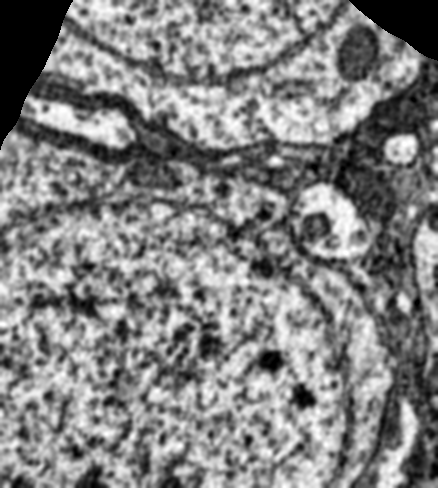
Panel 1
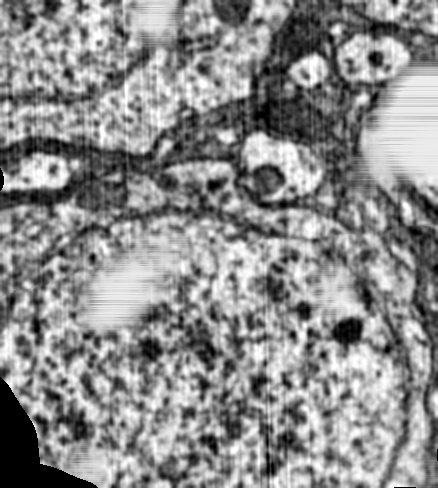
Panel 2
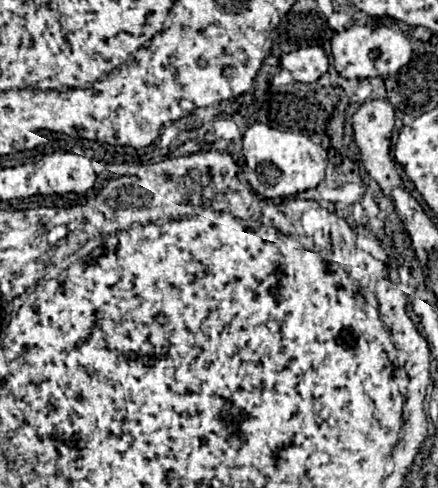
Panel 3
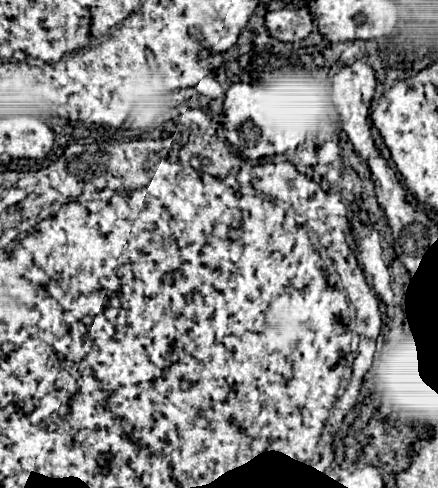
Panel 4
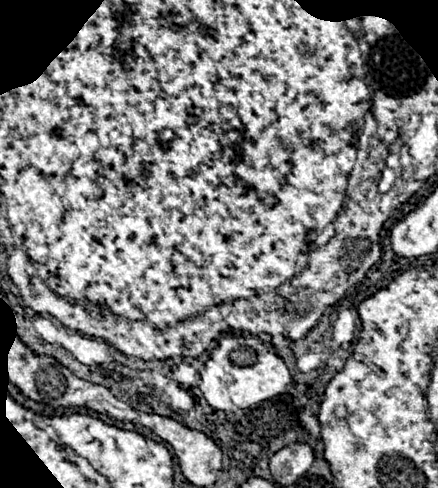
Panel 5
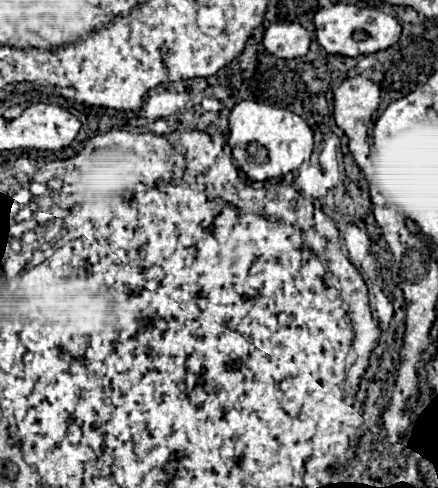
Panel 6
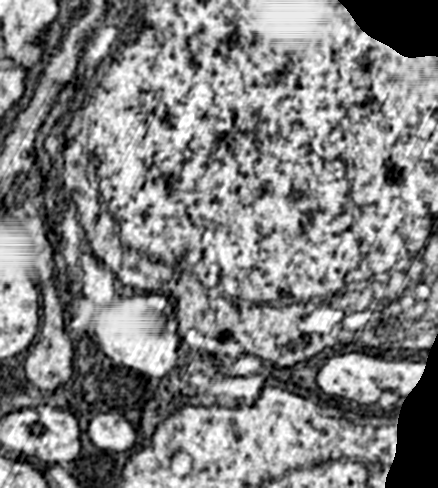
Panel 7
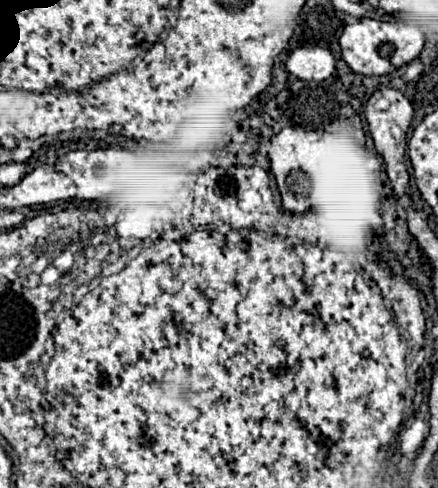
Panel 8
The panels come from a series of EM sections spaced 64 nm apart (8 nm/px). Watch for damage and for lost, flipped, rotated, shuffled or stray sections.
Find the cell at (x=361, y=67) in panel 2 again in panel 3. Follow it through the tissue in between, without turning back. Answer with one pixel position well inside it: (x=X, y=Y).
(x=360, y=52)

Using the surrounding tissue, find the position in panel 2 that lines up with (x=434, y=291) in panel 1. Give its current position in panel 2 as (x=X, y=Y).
(x=402, y=186)

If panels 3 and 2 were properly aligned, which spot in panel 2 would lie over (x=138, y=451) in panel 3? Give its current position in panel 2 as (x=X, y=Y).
(x=139, y=444)

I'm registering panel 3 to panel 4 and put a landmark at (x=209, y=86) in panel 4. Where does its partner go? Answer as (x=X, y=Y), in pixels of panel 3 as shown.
(x=227, y=129)

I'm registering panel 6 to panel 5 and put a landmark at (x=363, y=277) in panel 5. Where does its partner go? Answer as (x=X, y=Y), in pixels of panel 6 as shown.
(x=114, y=132)

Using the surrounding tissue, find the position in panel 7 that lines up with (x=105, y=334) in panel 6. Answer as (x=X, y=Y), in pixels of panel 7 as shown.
(x=349, y=183)

